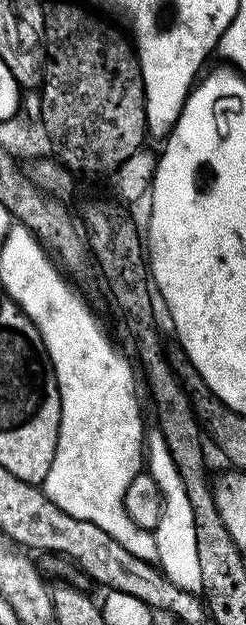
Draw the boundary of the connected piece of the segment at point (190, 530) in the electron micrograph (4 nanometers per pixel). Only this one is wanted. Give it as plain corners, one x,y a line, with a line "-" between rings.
157,429
148,432
143,443
143,451
147,456
147,472
157,482
164,498
162,515
159,517
155,530
156,562
161,572
172,583
179,585
185,591
200,592
199,552
195,550
195,513
191,509
191,501
187,501
187,489
183,489
183,481
179,477
179,466
170,459
167,441

